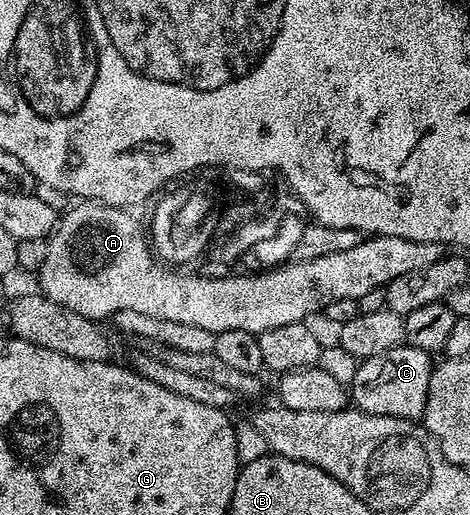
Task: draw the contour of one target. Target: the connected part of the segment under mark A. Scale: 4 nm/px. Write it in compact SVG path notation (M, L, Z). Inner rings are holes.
M80 201L75 205L69 206L59 216L55 231L46 240L46 259L42 261L38 272L39 290L50 301L97 321L107 320L122 309L134 309L138 313L147 313L150 317L162 317L162 321L183 321L186 325L199 325L202 329L214 332L246 329L259 333L278 325L303 323L309 318L307 315L312 315L315 311L316 314L323 312L330 301L359 301L366 293L387 287L390 281L394 281L394 277L426 269L446 254L445 248L434 241L410 241L406 237L373 235L343 253L330 253L330 257L318 257L309 263L288 261L285 262L285 267L276 267L273 271L265 270L240 279L232 278L221 282L217 279L204 279L200 274L172 278L172 275L160 275L160 271L148 263L148 255L144 255L144 246L140 236L136 235L135 228L132 228L132 219L128 215L120 214L120 211L108 211L105 203Z

